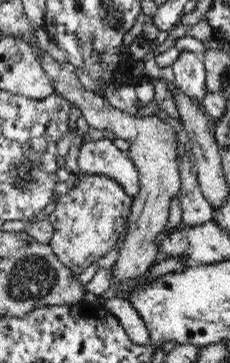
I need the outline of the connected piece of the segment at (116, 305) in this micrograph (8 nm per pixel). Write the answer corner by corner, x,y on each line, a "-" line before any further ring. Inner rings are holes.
113,297
104,300
103,305
121,323
121,326
125,329
127,337
129,337
133,345
145,347
145,345
149,344
147,327
131,304
129,304
129,301

